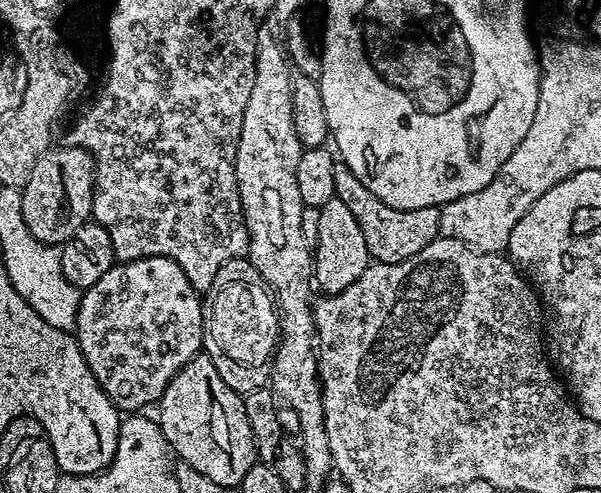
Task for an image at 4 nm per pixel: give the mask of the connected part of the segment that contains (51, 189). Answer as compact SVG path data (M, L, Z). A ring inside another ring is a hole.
M75 147L53 148L45 152L34 167L30 179L20 190L22 219L30 227L30 235L44 245L63 246L92 216L92 158ZM53 152L53 153L52 153Z

